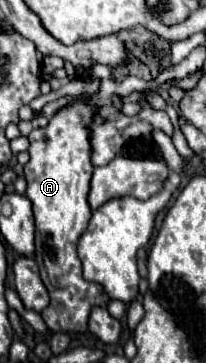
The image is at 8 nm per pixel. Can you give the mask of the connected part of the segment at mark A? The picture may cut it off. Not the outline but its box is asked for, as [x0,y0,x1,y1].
[24,101,104,331]

